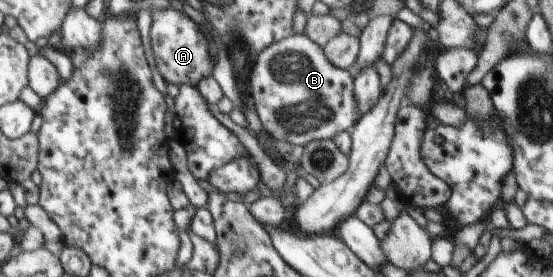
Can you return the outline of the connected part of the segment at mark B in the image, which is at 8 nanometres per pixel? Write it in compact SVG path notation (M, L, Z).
M303 34L293 35L272 43L257 54L250 71L248 89L251 101L263 127L275 140L289 141L305 147L315 140L329 140L336 133L348 131L359 121L353 91L353 75L346 69L333 65L323 48Z

